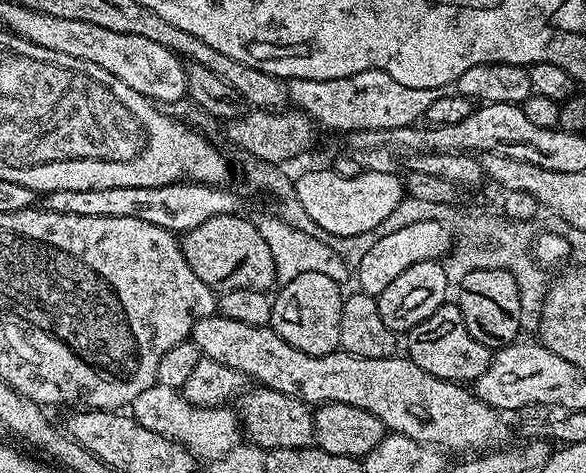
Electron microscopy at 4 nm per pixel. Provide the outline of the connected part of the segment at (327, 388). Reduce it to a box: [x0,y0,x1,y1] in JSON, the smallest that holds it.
[190,315,509,455]

